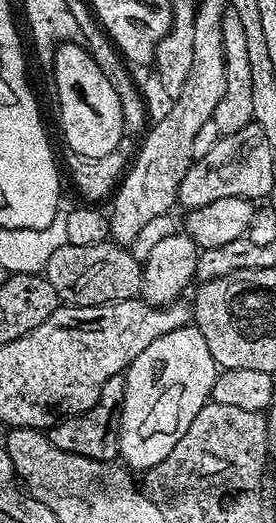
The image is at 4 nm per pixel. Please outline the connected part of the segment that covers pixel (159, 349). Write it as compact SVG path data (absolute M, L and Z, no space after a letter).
M194 324L161 335L138 354L124 373L125 396L118 443L121 461L133 471L145 472L168 458L169 451L180 442L196 414L209 401L217 373L208 342Z

